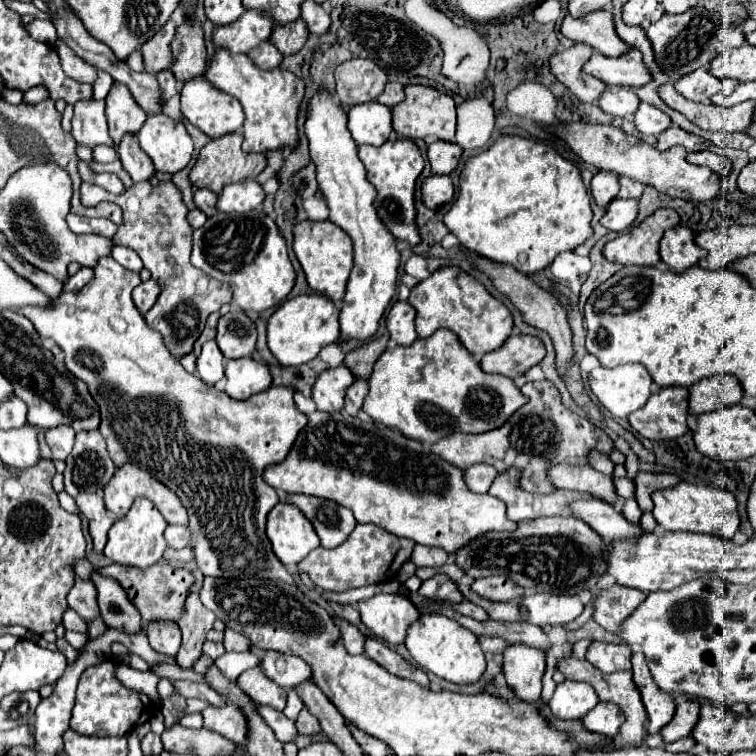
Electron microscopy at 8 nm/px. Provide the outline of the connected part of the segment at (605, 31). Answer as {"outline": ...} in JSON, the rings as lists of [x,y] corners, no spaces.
{"outline":[[[591,11],[579,19],[573,19],[567,13],[561,23],[561,33],[563,37],[575,43],[585,43],[607,57],[619,57],[625,51],[631,51],[631,47],[617,37],[613,15],[609,11]]]}

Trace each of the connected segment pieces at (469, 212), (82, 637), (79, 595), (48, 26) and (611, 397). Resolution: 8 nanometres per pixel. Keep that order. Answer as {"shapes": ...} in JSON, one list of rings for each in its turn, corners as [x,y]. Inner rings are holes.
{"shapes":[[[[503,135],[487,151],[467,159],[459,179],[459,197],[455,199],[443,221],[447,229],[459,239],[459,245],[463,249],[473,251],[479,257],[483,255],[485,259],[495,263],[513,265],[523,275],[533,275],[541,269],[547,269],[559,253],[573,251],[575,247],[585,243],[593,235],[591,219],[593,211],[587,187],[583,185],[579,169],[571,161],[563,159],[551,145]],[[517,213],[523,215],[523,221],[519,221],[523,225],[499,223],[505,219],[509,221],[509,217]]],[[[67,631],[65,633],[65,639],[69,641],[69,645],[73,647],[73,649],[80,649],[85,645],[85,643],[89,640],[89,635],[88,632],[85,633],[76,633],[76,632],[71,632]]],[[[79,576],[75,577],[73,589],[67,595],[69,608],[84,614],[90,614],[90,621],[99,615],[97,603],[97,591],[91,581],[83,581]]],[[[33,19],[29,25],[25,25],[25,29],[29,31],[29,35],[37,41],[45,41],[49,45],[55,45],[57,43],[57,33],[55,33],[55,27],[51,21],[47,19]]],[[[619,365],[613,369],[607,367],[595,367],[589,373],[589,387],[599,399],[599,403],[613,415],[613,417],[627,417],[639,407],[643,407],[651,395],[651,385],[653,379],[647,373],[643,365]]]]}

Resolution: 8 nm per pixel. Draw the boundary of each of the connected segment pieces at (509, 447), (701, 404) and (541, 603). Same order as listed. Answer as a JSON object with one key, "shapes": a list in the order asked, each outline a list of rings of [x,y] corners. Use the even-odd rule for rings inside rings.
{"shapes":[[[[539,381],[539,383],[525,383],[521,387],[521,393],[529,397],[529,403],[519,407],[509,421],[489,433],[483,435],[463,435],[463,433],[455,433],[449,439],[441,439],[437,443],[431,445],[431,451],[441,455],[445,461],[453,463],[455,467],[461,467],[461,471],[465,471],[467,467],[475,465],[475,463],[487,463],[491,467],[497,469],[497,473],[507,471],[511,467],[521,471],[521,479],[519,479],[519,487],[529,491],[529,493],[549,493],[555,491],[555,485],[549,479],[549,467],[551,463],[567,463],[567,465],[589,465],[589,451],[597,449],[603,451],[605,455],[609,455],[613,451],[613,441],[591,421],[587,421],[585,417],[579,417],[575,413],[571,413],[563,403],[561,403],[561,395],[557,391],[557,387],[549,381]]],[[[715,375],[701,379],[689,387],[689,413],[701,415],[717,409],[737,405],[743,397],[743,389],[733,375]]],[[[525,595],[517,601],[521,609],[527,611],[525,621],[533,625],[567,625],[569,621],[577,619],[583,611],[583,603],[577,595]]]]}

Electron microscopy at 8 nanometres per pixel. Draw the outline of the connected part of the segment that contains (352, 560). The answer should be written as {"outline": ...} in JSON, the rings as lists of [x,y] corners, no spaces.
{"outline":[[[357,525],[349,539],[341,543],[335,549],[325,549],[317,547],[305,561],[297,565],[299,573],[307,573],[311,581],[321,587],[323,591],[347,591],[353,587],[363,587],[363,585],[373,585],[381,583],[387,579],[387,571],[391,575],[391,565],[395,557],[403,551],[403,563],[409,559],[413,551],[413,541],[409,539],[399,539],[387,531],[381,531],[379,527],[373,525]]]}

